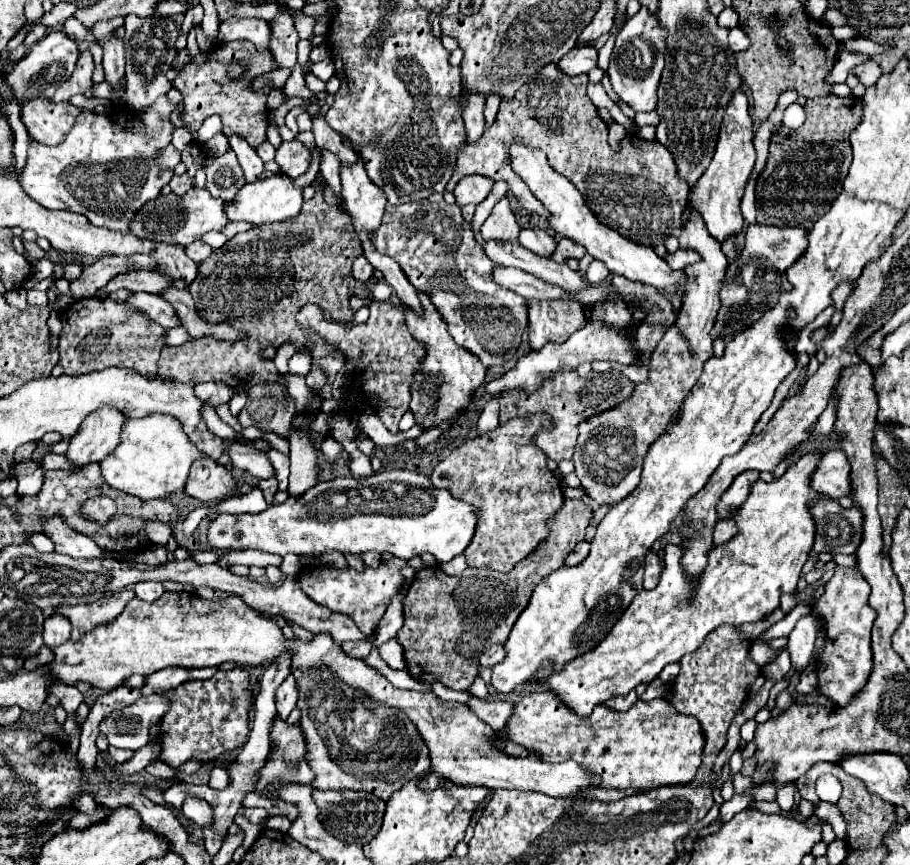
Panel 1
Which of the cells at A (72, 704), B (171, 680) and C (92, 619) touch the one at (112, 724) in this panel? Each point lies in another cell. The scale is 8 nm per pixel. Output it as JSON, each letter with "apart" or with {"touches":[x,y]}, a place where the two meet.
{"A":"apart","B":{"touches":[149,693]},"C":"apart"}

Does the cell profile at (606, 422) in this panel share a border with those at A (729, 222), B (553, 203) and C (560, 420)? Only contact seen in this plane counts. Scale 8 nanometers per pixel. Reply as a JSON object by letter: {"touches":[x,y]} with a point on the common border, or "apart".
{"A":{"touches":[704,226]},"B":{"touches":[683,290]},"C":{"touches":[597,416]}}

